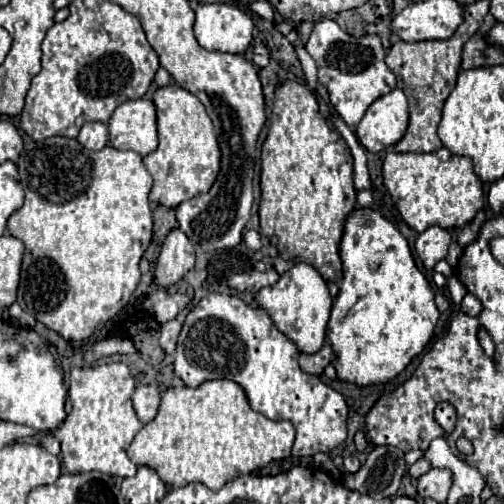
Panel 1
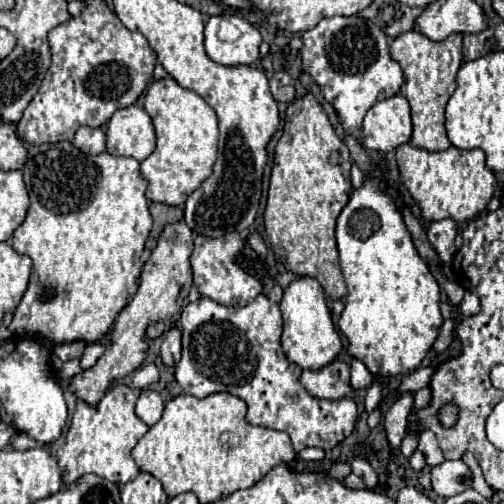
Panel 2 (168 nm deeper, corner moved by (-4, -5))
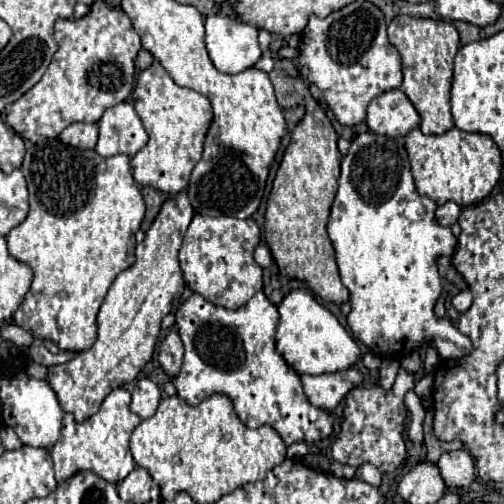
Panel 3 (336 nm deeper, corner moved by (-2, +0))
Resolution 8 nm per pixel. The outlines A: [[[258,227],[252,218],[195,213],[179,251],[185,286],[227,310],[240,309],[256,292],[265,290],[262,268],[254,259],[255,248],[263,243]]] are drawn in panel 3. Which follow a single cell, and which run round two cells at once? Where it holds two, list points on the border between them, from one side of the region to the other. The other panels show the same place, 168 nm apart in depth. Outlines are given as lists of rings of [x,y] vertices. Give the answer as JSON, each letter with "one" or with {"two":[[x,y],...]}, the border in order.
{"A":"one"}

